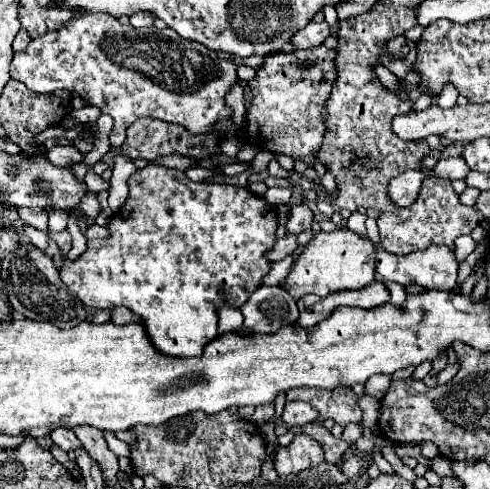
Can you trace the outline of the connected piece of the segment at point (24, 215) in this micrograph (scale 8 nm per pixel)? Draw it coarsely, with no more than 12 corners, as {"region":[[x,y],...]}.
{"region":[[19,207],[19,219],[47,231],[47,211]]}

